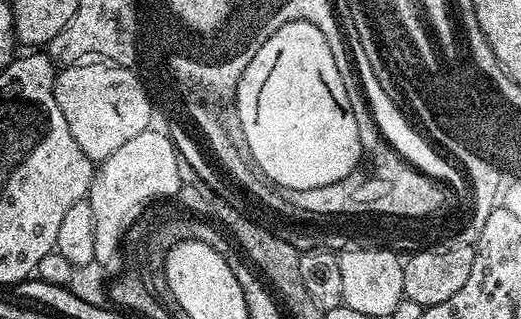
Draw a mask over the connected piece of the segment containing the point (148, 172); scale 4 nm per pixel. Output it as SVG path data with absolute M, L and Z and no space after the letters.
M148 128L133 140L121 144L113 156L98 163L91 190L85 201L93 208L93 256L107 276L115 276L124 269L123 250L119 245L136 221L148 213L160 200L178 195L181 183L181 159L170 135L156 128Z

